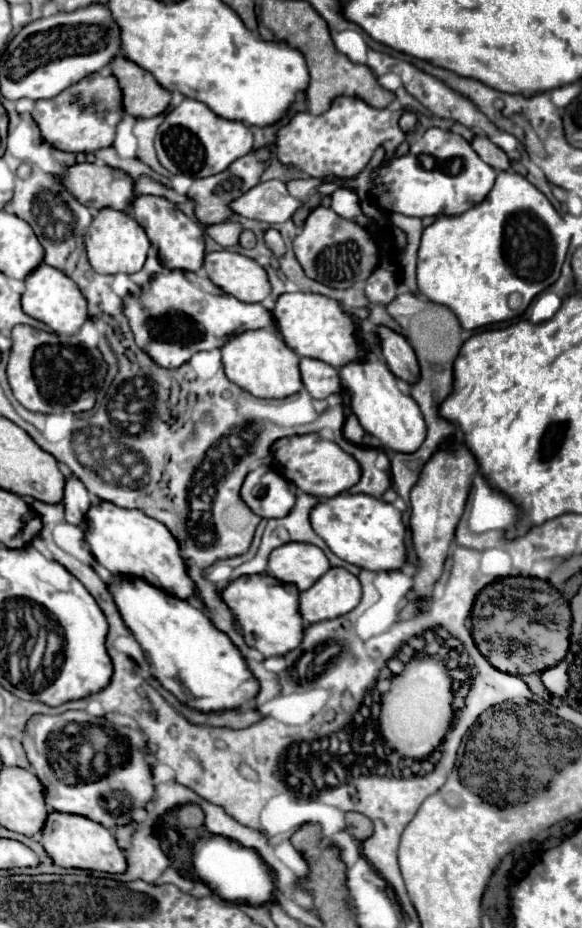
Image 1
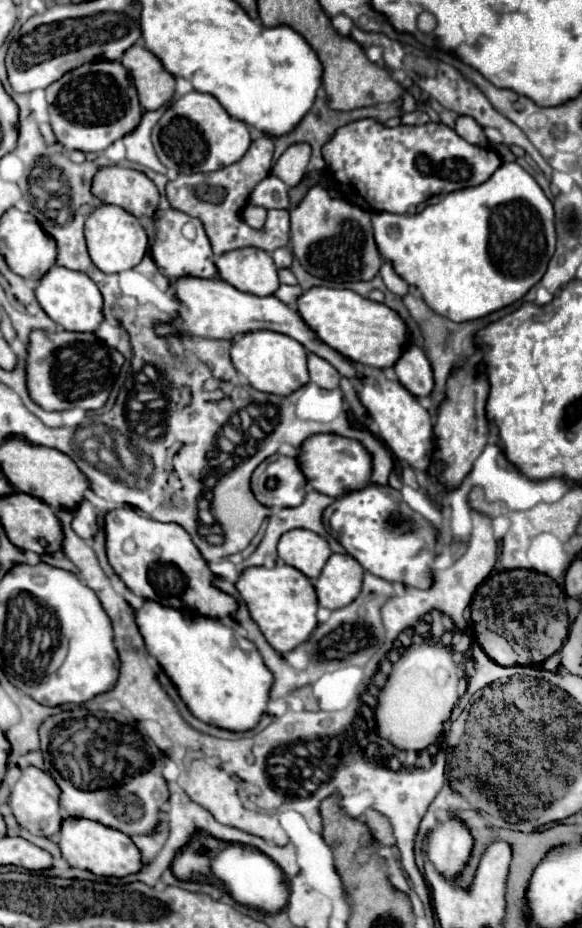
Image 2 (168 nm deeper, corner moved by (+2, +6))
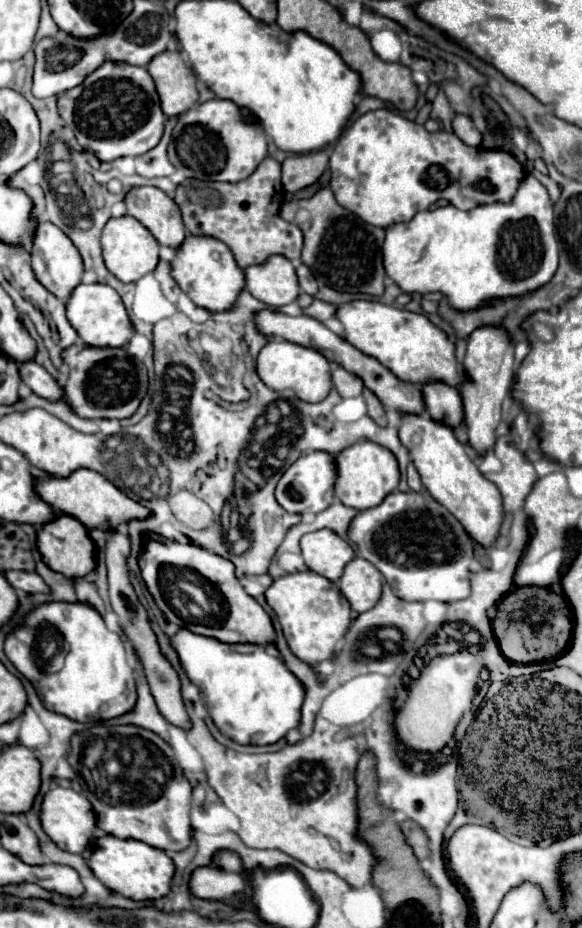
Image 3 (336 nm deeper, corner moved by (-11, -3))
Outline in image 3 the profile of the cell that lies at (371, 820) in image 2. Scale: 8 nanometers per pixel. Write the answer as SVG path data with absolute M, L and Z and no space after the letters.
M402 821L402 823L400 823L400 829L402 829L402 833L404 833L408 845L412 847L414 855L416 855L418 859L426 859L428 853L430 853L430 851L428 851L428 837L426 837L426 833L424 833L414 821Z

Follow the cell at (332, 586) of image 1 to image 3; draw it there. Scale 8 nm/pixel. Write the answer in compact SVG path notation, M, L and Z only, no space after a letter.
M356 557L344 567L344 575L338 581L338 589L356 613L364 613L372 609L380 599L382 573L366 559Z

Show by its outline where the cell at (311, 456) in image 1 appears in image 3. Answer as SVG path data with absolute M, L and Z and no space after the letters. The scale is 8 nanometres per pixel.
M360 441L356 445L350 445L348 449L340 451L336 457L336 485L334 491L340 497L340 501L348 507L354 507L358 511L376 507L382 503L382 499L396 491L398 481L400 481L400 471L398 471L398 461L396 457L384 449L382 445L376 445L372 441Z

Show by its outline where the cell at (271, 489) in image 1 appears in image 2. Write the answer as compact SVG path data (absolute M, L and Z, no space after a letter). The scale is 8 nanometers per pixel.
M281 454L261 462L251 476L255 498L269 508L299 506L305 498L305 484L299 460Z

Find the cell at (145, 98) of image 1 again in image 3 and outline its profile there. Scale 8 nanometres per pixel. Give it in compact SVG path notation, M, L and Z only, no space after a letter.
M178 51L158 53L146 69L156 83L162 113L166 117L182 115L198 101L196 77Z

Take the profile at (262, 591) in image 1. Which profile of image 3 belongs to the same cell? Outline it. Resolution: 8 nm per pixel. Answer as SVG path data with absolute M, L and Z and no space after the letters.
M312 571L292 573L274 579L274 583L266 589L264 597L282 625L282 633L288 641L288 647L300 661L316 665L332 657L334 645L348 631L352 617L348 601L342 597L334 583Z

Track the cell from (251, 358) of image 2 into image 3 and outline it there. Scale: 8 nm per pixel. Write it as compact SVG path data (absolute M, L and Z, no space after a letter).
M270 339L262 351L258 353L258 361L256 361L256 371L258 377L274 391L292 391L298 399L306 401L306 403L318 403L322 401L330 389L332 389L332 381L330 381L330 363L326 361L326 357L314 349L284 341L284 339Z

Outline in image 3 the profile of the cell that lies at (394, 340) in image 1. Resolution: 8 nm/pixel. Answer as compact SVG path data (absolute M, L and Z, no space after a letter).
M432 381L432 383L424 383L420 391L422 391L424 407L432 419L448 427L456 427L462 423L462 401L458 389L442 381Z

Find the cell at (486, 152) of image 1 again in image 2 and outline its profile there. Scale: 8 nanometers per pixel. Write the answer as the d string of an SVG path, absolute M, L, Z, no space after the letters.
M459 116L455 120L455 132L467 140L469 144L479 144L479 146L487 146L487 138L483 134L483 128L479 124L475 124L473 118L469 116Z

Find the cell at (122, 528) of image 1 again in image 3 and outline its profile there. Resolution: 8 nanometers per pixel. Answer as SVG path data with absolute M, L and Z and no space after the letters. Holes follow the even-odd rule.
M152 533L150 539L144 543L144 549L140 549L138 553L138 567L154 603L172 623L182 625L206 637L214 637L224 643L272 643L274 641L274 627L270 615L244 591L244 587L234 575L234 565L228 559L214 555L202 547L170 541L166 537ZM176 569L184 569L186 575L196 573L200 579L204 579L204 587L208 587L208 597L212 603L210 615L192 617L176 609L176 603L172 599L178 597L176 591L172 589L172 571L176 573Z

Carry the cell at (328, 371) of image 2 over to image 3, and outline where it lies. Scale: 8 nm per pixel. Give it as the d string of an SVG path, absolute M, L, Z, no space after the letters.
M334 365L332 367L332 385L336 387L336 391L342 395L342 397L354 397L354 395L360 395L364 385L362 381L348 373L346 369L342 369L340 365Z

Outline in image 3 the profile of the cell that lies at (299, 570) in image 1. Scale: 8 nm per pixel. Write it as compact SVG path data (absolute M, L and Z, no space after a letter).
M330 529L306 533L300 541L300 549L306 567L332 583L342 577L346 563L354 557L352 547Z

